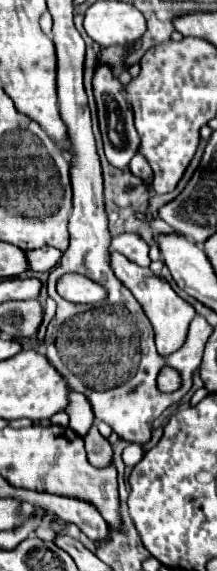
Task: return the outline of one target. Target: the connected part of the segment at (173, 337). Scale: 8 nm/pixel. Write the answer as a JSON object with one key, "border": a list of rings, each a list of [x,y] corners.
{"border":[[[112,251],[112,269],[116,273],[116,277],[132,291],[132,295],[136,297],[136,301],[142,305],[146,317],[150,319],[152,327],[154,327],[154,335],[156,335],[156,347],[160,355],[170,355],[176,349],[182,347],[182,343],[186,341],[186,331],[190,325],[190,319],[196,315],[194,307],[184,301],[182,297],[176,295],[176,291],[170,287],[170,283],[164,277],[154,275],[150,269],[142,269],[134,263],[130,263],[122,253]]]}

